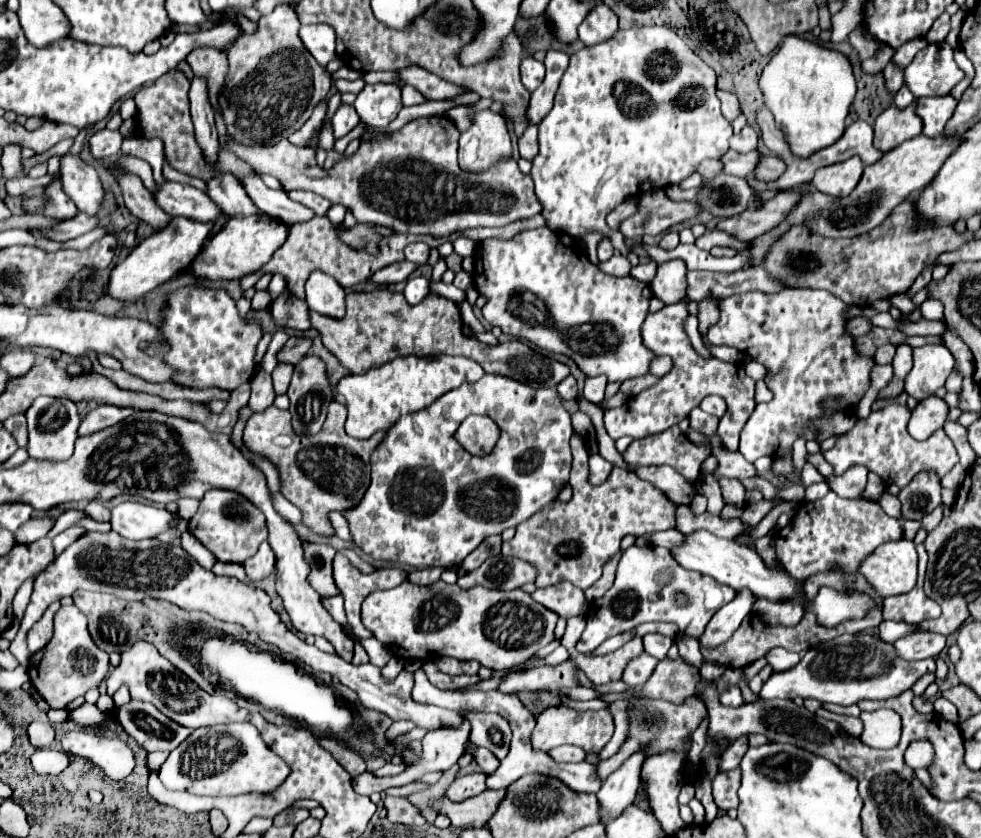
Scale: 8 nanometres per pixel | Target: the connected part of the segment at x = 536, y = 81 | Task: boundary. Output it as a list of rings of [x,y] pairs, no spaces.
[[[524,58],[520,64],[520,74],[522,74],[522,84],[526,86],[526,90],[534,92],[544,80],[544,64],[534,58]]]

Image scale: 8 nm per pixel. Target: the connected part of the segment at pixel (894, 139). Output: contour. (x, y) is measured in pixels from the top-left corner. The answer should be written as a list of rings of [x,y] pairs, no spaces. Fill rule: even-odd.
[[[916,100],[900,110],[898,106],[886,108],[874,122],[874,144],[878,150],[890,152],[906,140],[912,140],[922,134],[924,124],[916,114]]]

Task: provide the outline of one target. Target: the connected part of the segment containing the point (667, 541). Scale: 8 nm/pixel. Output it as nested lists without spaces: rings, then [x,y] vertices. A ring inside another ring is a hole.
[[[662,530],[662,532],[656,532],[652,534],[649,543],[652,546],[666,546],[666,548],[676,548],[680,544],[684,544],[686,540],[686,534],[682,534],[680,530]]]

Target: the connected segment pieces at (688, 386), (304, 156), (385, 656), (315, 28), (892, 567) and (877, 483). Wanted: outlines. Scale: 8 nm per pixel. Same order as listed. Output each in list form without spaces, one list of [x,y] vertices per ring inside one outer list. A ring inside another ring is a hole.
[[[682,300],[678,304],[664,306],[656,314],[648,314],[644,326],[642,326],[642,340],[654,354],[668,354],[674,360],[674,368],[648,390],[634,396],[630,402],[626,402],[620,408],[612,408],[604,412],[604,424],[606,432],[612,440],[618,440],[620,436],[632,436],[632,438],[644,438],[648,434],[662,432],[678,422],[682,422],[691,410],[699,406],[700,402],[710,394],[718,394],[726,400],[728,411],[720,419],[717,433],[721,444],[728,450],[738,448],[740,432],[750,418],[754,410],[754,380],[746,376],[742,364],[730,364],[722,360],[704,360],[698,356],[698,352],[692,348],[690,338],[684,330],[684,322],[688,318],[688,302]]]
[[[196,46],[188,54],[188,64],[196,76],[208,80],[210,100],[216,110],[220,142],[246,160],[256,172],[280,178],[284,190],[300,188],[328,198],[332,204],[350,208],[358,222],[386,226],[398,234],[430,234],[448,238],[452,232],[480,226],[506,226],[542,212],[534,194],[530,174],[522,174],[516,160],[506,160],[486,172],[466,172],[458,166],[458,130],[446,116],[416,118],[394,132],[388,140],[364,142],[350,158],[342,158],[332,170],[316,164],[314,148],[298,148],[288,140],[274,146],[240,146],[228,142],[224,120],[218,108],[218,92],[228,70],[226,52],[212,46]]]
[[[368,638],[368,640],[360,640],[360,644],[364,646],[364,650],[368,652],[370,656],[370,662],[376,664],[376,666],[384,666],[390,658],[392,658],[392,652],[388,648],[384,648],[376,638]]]
[[[328,24],[302,26],[300,38],[318,64],[326,66],[336,56],[336,32]]]
[[[900,538],[878,546],[860,566],[860,574],[880,598],[910,592],[918,578],[918,554],[914,542]]]
[[[868,474],[868,486],[866,486],[866,492],[864,492],[864,498],[868,500],[878,500],[880,494],[884,490],[884,482],[880,478],[876,478],[876,474]]]

